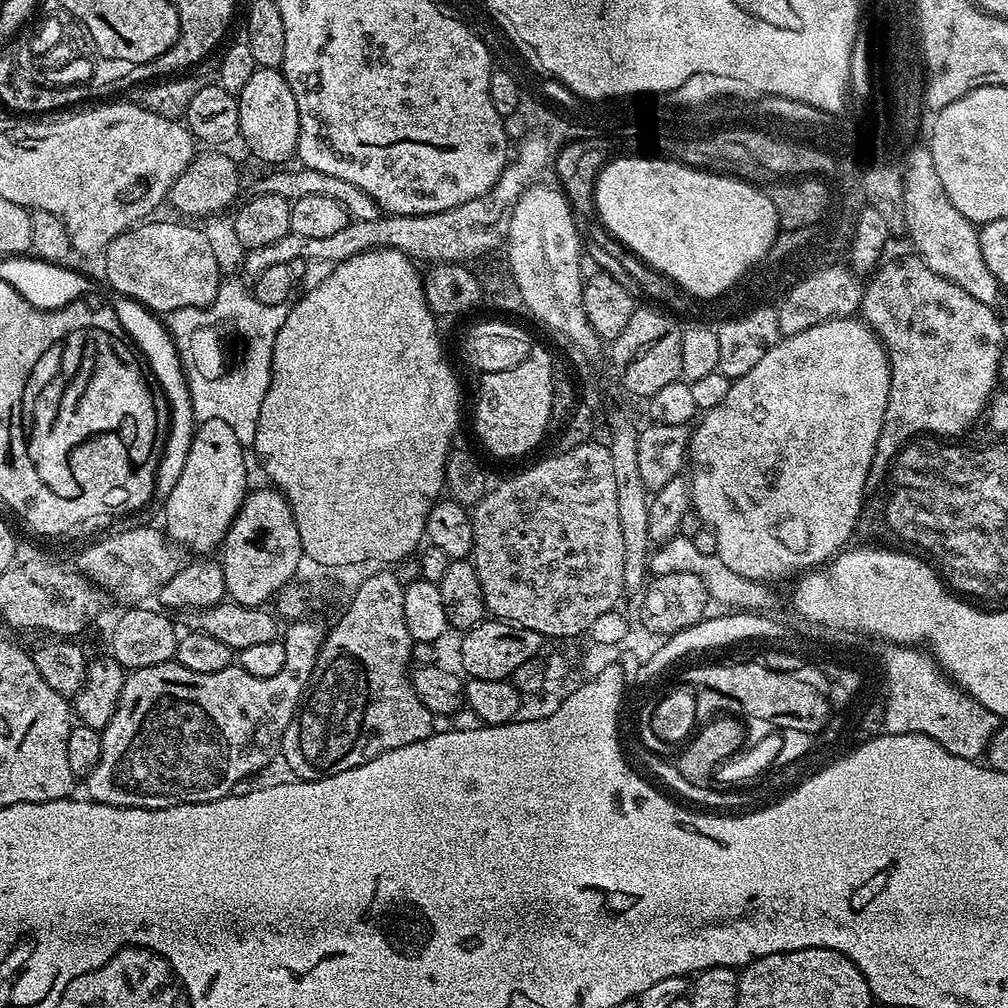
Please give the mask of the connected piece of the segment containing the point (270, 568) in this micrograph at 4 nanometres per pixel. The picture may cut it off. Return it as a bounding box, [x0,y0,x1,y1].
[222,487,304,606]

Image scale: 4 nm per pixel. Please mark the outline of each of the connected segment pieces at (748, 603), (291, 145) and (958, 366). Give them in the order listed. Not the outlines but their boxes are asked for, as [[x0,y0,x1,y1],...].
[[650,535,772,614],[238,67,300,166],[859,254,1006,438]]

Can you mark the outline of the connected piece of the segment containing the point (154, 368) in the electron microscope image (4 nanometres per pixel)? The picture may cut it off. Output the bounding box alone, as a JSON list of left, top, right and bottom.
[112,296,194,493]

